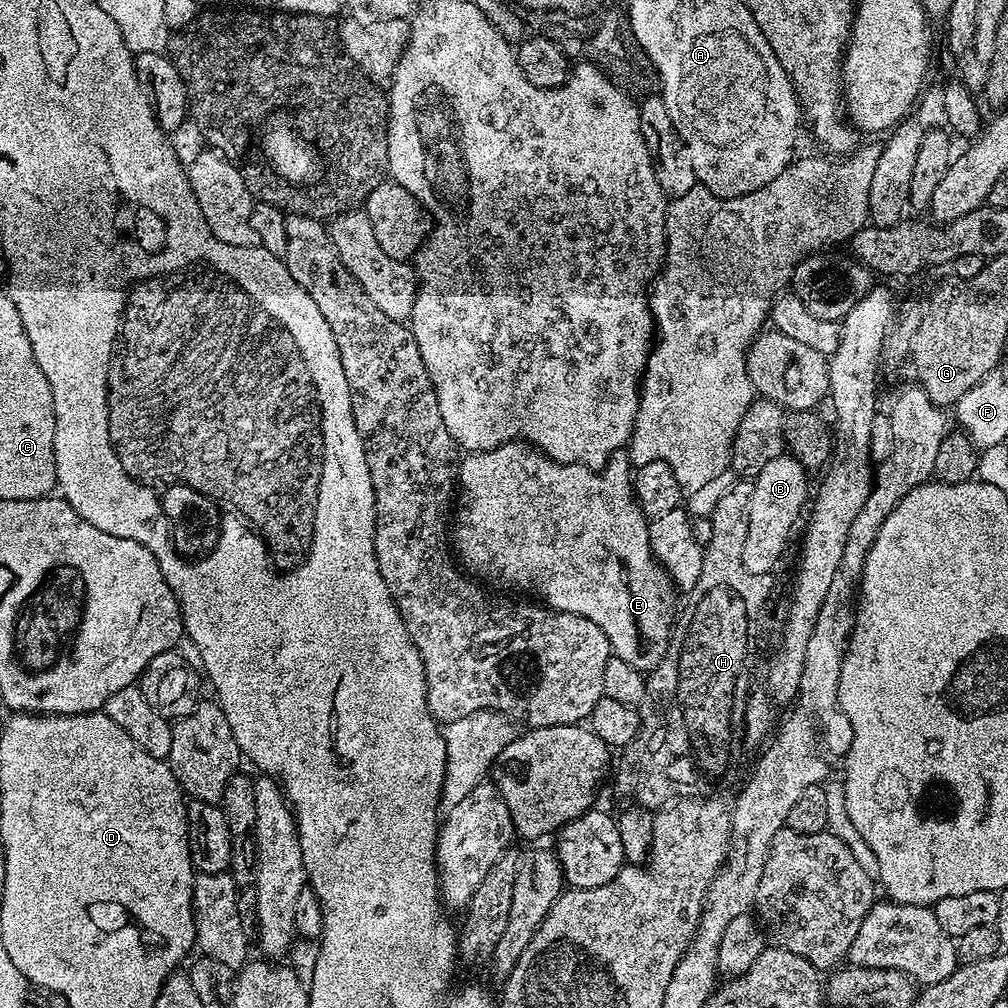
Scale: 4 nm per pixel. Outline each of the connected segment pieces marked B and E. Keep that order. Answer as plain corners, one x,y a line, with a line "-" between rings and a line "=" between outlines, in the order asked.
791,454
770,458
752,480
754,494
750,498
750,530
746,534
746,547
742,550
742,564
750,574
767,576
775,573
776,563
800,520
800,511
803,508
805,511
809,503
808,480
809,472
=
524,442
503,444
494,450
485,452
473,452
465,455
458,464
458,503
454,508
456,524
454,520
450,528
450,540
454,545
454,552
459,563
477,581
489,580
492,584
513,588
516,592
529,592
532,595
529,597
539,598
547,607
555,608
557,612
569,612
578,614
582,618
590,618
590,622
594,622
594,626
598,626
598,630
602,630
602,634
606,634
612,647
612,655
622,658
622,662
630,662
630,666
647,674
660,665
662,658
668,652
668,646
672,643
674,617
677,612
676,600
672,597
672,592
674,593
672,577
652,557
650,538
648,537
649,519
641,510
640,503
636,501
636,493
632,490
633,472
633,465
628,459
627,451
624,450
614,453
609,458
608,465
599,470
588,468
584,464
559,464

